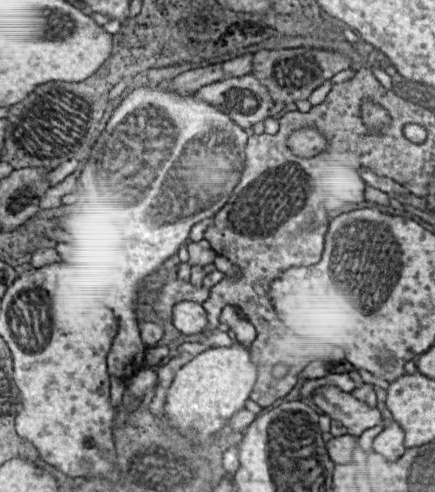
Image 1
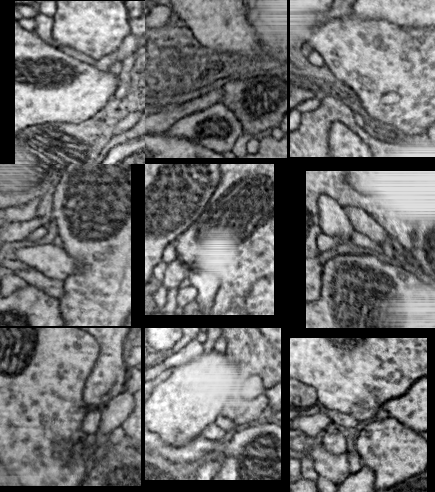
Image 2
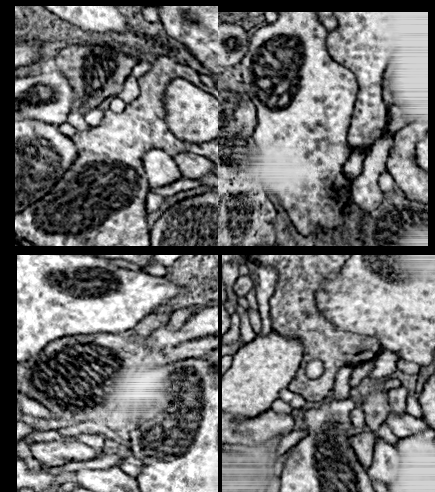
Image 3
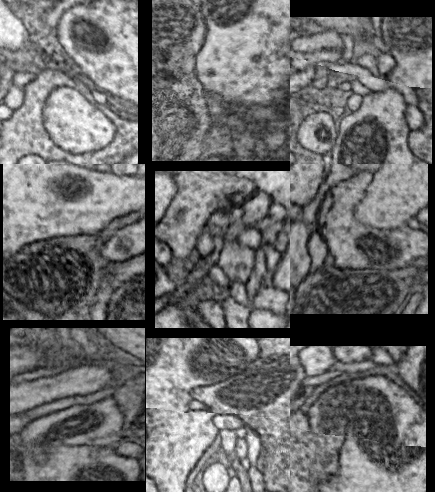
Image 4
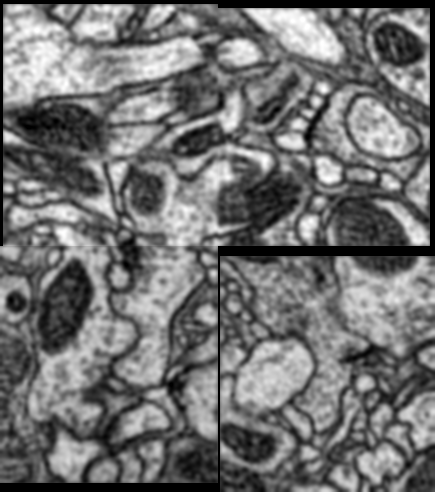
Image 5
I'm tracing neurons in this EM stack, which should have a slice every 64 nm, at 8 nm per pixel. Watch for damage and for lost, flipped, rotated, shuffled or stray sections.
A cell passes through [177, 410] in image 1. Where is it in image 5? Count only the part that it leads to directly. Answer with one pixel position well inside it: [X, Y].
[280, 368]

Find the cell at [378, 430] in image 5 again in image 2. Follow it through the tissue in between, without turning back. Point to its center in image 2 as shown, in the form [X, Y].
[336, 443]

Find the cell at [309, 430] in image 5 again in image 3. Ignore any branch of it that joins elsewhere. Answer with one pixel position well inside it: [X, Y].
[294, 400]

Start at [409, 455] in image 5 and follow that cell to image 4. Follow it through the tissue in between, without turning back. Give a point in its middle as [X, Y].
[265, 298]

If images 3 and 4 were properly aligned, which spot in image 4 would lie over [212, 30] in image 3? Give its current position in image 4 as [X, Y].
[104, 47]

